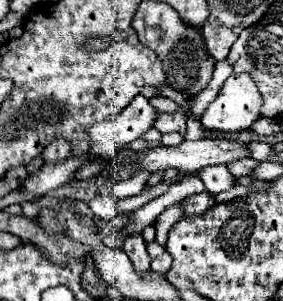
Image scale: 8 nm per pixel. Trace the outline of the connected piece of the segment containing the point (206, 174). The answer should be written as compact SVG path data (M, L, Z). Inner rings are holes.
M227 166L203 168L203 170L199 172L199 176L201 176L201 180L205 182L205 188L207 188L213 196L217 196L217 194L229 190L229 188L235 186L235 182L237 182L237 178L227 170Z

